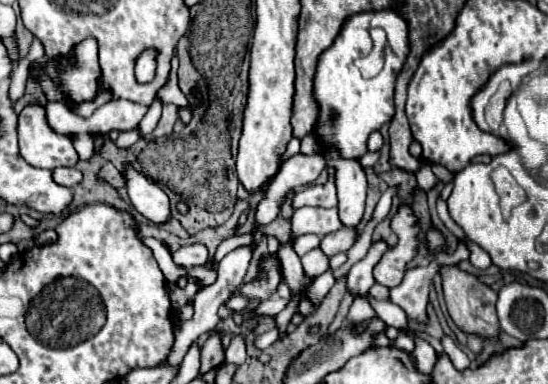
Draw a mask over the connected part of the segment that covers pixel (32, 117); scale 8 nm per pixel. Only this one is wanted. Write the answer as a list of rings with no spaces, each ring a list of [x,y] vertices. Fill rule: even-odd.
[[[28,105],[18,117],[18,145],[20,155],[32,167],[56,169],[62,165],[76,165],[78,153],[70,137],[54,133],[44,115],[44,107]]]

